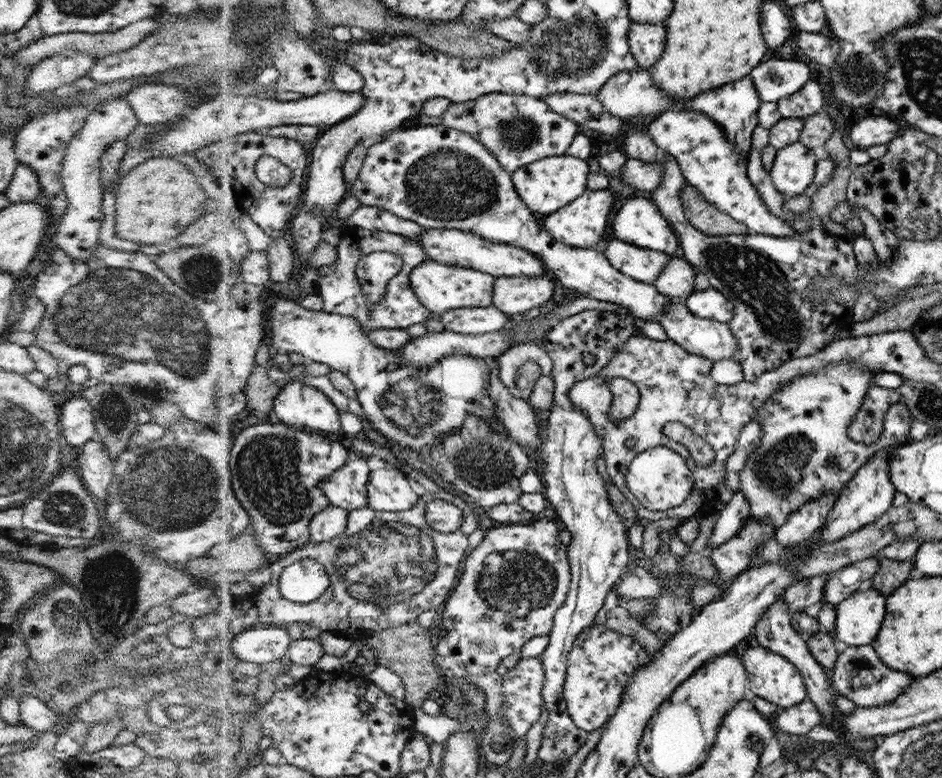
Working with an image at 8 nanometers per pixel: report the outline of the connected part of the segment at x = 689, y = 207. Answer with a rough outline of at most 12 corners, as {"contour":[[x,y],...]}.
{"contour":[[686,184],[679,197],[687,219],[712,236],[748,235],[734,220]]}

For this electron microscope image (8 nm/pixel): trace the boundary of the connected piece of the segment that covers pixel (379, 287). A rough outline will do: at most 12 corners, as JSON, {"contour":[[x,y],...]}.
{"contour":[[378,251],[360,260],[359,278],[372,304],[388,294],[406,260]]}

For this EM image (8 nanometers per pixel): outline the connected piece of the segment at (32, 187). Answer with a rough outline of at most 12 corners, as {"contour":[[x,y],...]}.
{"contour":[[19,162],[3,193],[11,203],[42,199],[33,169]]}

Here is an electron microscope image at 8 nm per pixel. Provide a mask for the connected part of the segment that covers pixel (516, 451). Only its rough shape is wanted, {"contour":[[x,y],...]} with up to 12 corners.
{"contour":[[478,416],[420,457],[486,510],[516,503],[523,446]]}

